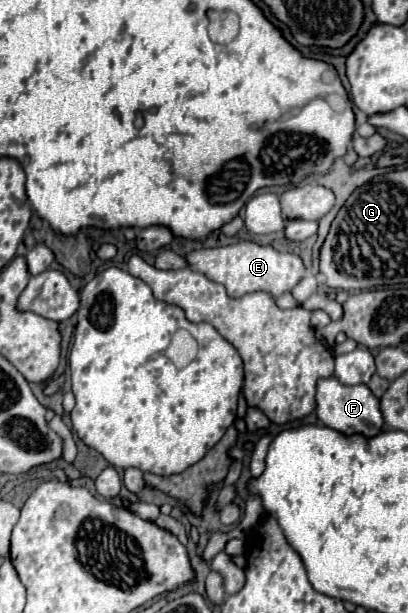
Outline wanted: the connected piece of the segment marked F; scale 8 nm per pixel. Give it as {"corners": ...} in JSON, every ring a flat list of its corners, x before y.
{"corners":[[335,376,321,378,321,380,317,380,315,402,317,402,317,408,315,408,317,418,325,426,329,426,337,432,343,432,343,434,363,432,367,436,375,436,383,428,383,416,381,416,381,410,379,410,379,400,371,394,371,390,365,384,345,386]]}

